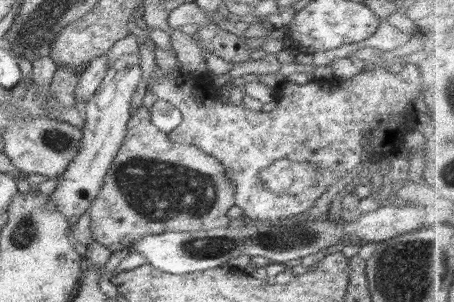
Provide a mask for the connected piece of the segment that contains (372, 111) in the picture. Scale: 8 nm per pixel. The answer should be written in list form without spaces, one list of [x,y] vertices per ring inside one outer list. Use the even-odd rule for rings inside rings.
[[[156,46],[155,62],[165,71],[161,80],[151,83],[147,91],[156,95],[156,99],[168,101],[181,111],[182,122],[171,132],[168,137],[180,144],[188,144],[197,147],[200,151],[215,157],[224,167],[227,176],[234,184],[234,204],[242,209],[242,218],[247,217],[252,223],[270,221],[272,223],[285,219],[299,218],[316,203],[323,193],[347,171],[354,169],[364,155],[364,147],[372,154],[386,154],[400,149],[397,147],[386,147],[382,139],[382,131],[398,133],[406,131],[412,124],[409,118],[409,107],[413,106],[413,99],[422,97],[422,84],[420,79],[414,78],[413,71],[402,73],[390,73],[388,69],[376,66],[370,71],[361,71],[354,77],[339,80],[332,86],[327,87],[316,83],[311,79],[306,84],[294,84],[286,82],[282,87],[282,98],[276,107],[270,112],[262,110],[255,112],[247,109],[244,104],[234,105],[221,100],[216,88],[209,79],[201,79],[200,75],[187,72],[181,68],[180,61],[176,59],[174,50],[166,51]],[[290,158],[296,161],[314,162],[320,167],[320,173],[315,180],[317,183],[307,187],[304,194],[298,196],[282,197],[263,188],[259,180],[259,171],[264,170],[277,159]]]

